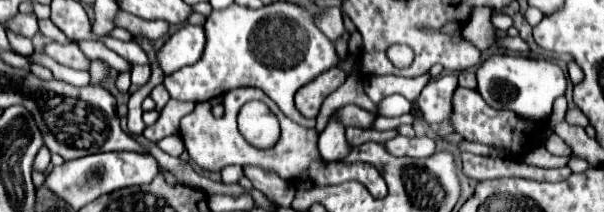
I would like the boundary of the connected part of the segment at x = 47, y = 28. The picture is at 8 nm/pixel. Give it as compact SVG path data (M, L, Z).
M39 20L39 32L49 38L49 40L55 40L59 44L65 44L67 42L67 36L51 22L51 20Z

